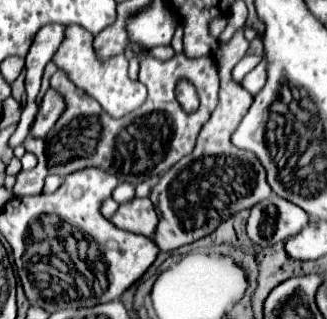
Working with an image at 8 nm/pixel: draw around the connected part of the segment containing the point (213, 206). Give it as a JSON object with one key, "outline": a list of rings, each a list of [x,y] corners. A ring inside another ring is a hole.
{"outline":[[[229,73],[221,75],[219,105],[211,119],[203,125],[197,147],[173,165],[173,169],[169,169],[153,189],[163,219],[163,223],[155,229],[155,243],[161,251],[173,251],[181,245],[193,243],[213,233],[219,223],[227,221],[237,211],[251,209],[273,195],[261,161],[257,161],[253,153],[237,149],[229,139],[229,129],[239,125],[243,115],[249,111],[251,101],[253,97],[239,83],[233,83]]]}

